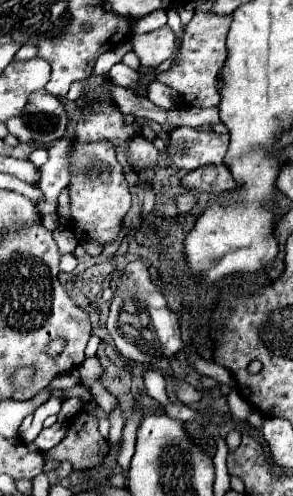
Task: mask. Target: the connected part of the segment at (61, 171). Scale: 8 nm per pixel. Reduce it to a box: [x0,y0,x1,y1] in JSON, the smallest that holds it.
[36,131,74,215]

